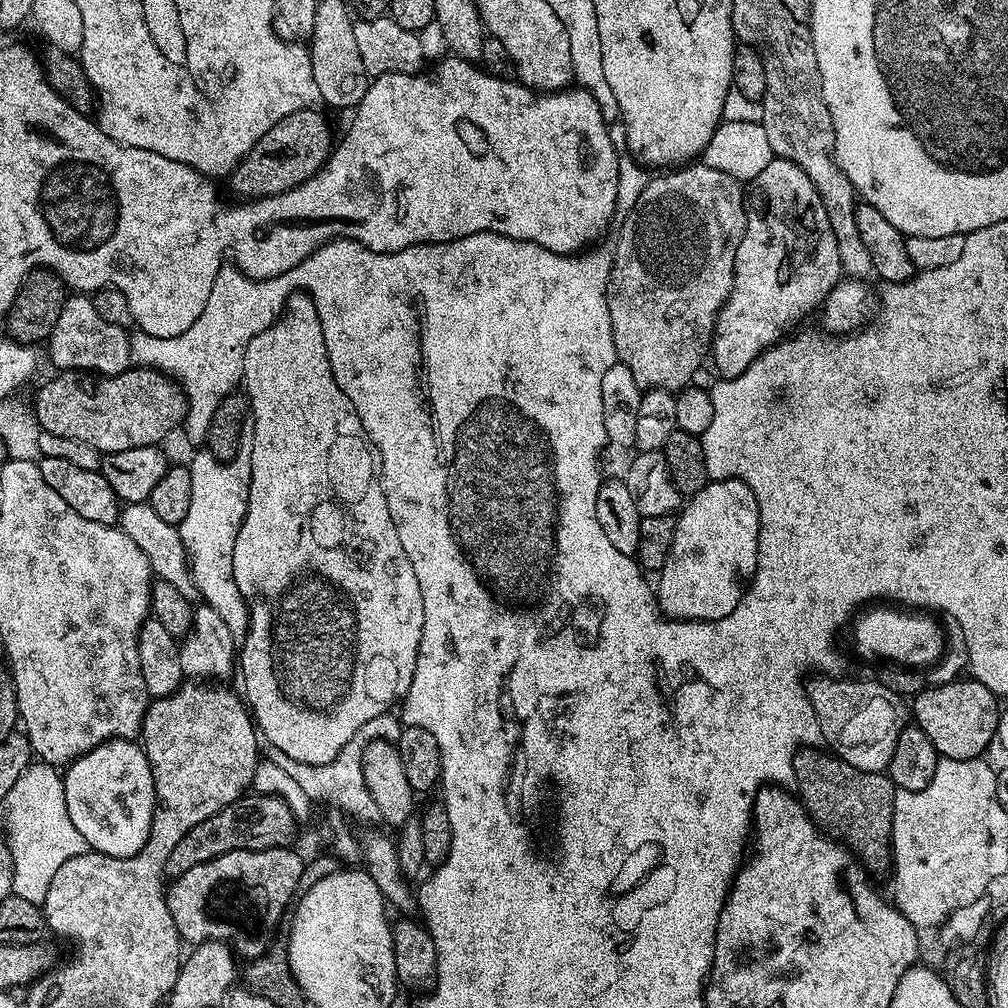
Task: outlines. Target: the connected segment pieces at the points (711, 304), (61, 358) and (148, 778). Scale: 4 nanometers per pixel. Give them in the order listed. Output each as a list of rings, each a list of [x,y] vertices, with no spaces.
[[[692,162],[687,166],[665,171],[663,174],[653,175],[648,181],[646,190],[642,190],[642,198],[638,198],[638,202],[634,202],[632,209],[623,217],[624,225],[620,228],[620,237],[617,238],[616,244],[614,243],[612,272],[606,281],[608,290],[606,310],[610,314],[615,359],[628,367],[630,374],[634,374],[634,382],[638,382],[641,389],[665,388],[668,392],[677,393],[693,383],[692,375],[699,370],[700,363],[709,355],[716,331],[716,315],[720,313],[720,307],[726,302],[732,289],[738,242],[742,242],[747,217],[746,192],[741,181],[730,174],[722,174],[722,170],[714,170],[703,162]]]
[[[72,294],[64,301],[62,314],[58,314],[58,322],[46,341],[46,349],[52,355],[53,362],[60,367],[57,369],[71,370],[76,374],[113,376],[125,372],[132,364],[131,341],[129,329],[110,326],[110,322],[106,322],[99,316],[98,310],[94,310],[87,295]]]
[[[107,740],[90,751],[83,752],[77,760],[63,769],[66,811],[70,813],[70,822],[78,829],[78,834],[86,838],[89,849],[101,852],[104,856],[130,858],[146,846],[150,826],[154,818],[156,791],[150,762],[143,747],[136,740]]]

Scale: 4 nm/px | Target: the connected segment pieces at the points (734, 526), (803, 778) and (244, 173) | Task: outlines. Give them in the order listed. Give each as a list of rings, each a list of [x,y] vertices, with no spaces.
[[[713,480],[694,494],[679,509],[674,526],[674,538],[666,562],[658,569],[660,581],[655,581],[656,603],[663,615],[678,620],[717,620],[726,618],[751,584],[758,562],[758,498],[750,486],[741,480]]]
[[[805,746],[794,754],[794,788],[800,803],[812,821],[843,844],[869,873],[887,873],[893,867],[891,818],[896,785],[884,772],[858,770],[831,751],[820,750]]]
[[[315,107],[300,108],[294,114],[282,118],[239,160],[235,161],[232,172],[232,188],[237,197],[251,202],[262,196],[277,196],[320,171],[320,167],[328,161],[334,147],[334,136],[328,129],[328,120],[316,113]]]

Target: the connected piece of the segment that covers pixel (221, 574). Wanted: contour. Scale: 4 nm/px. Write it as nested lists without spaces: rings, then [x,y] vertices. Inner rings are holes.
[[[196,496],[196,500],[190,500],[186,518],[182,518],[178,525],[184,549],[188,551],[192,581],[196,584],[199,597],[237,634],[248,631],[248,607],[234,582],[232,559],[234,542],[238,538],[238,530],[247,509],[247,500],[216,500],[216,496],[212,496],[212,500],[204,496],[204,500],[200,500],[200,496]]]

